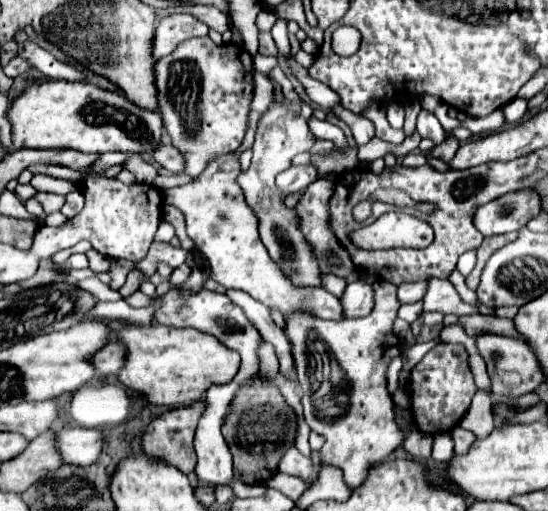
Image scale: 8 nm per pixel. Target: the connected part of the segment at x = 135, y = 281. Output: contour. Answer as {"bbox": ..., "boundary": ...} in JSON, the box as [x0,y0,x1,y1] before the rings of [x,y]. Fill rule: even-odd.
{"bbox":[118,270,144,298],"boundary":[[[138,270],[129,272],[125,284],[118,290],[122,298],[126,298],[136,292],[142,284],[144,275]]]}

